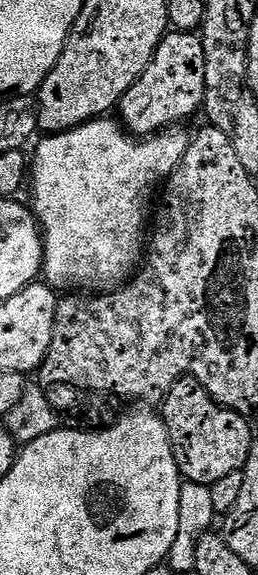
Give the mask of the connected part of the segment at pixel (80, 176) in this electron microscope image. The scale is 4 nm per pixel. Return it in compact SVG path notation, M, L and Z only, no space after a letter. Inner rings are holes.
M99 119L89 121L75 129L69 129L63 133L43 136L37 142L38 150L32 153L32 185L34 181L34 205L32 212L38 219L42 231L42 273L45 284L55 291L65 291L70 295L101 295L112 293L115 289L121 289L138 272L144 261L144 250L148 245L148 225L146 229L146 212L150 209L150 200L154 197L154 188L161 186L176 171L178 164L184 159L184 151L188 151L191 134L185 133L185 128L171 127L163 129L161 133L155 133L149 137L139 139L131 135L117 120Z

